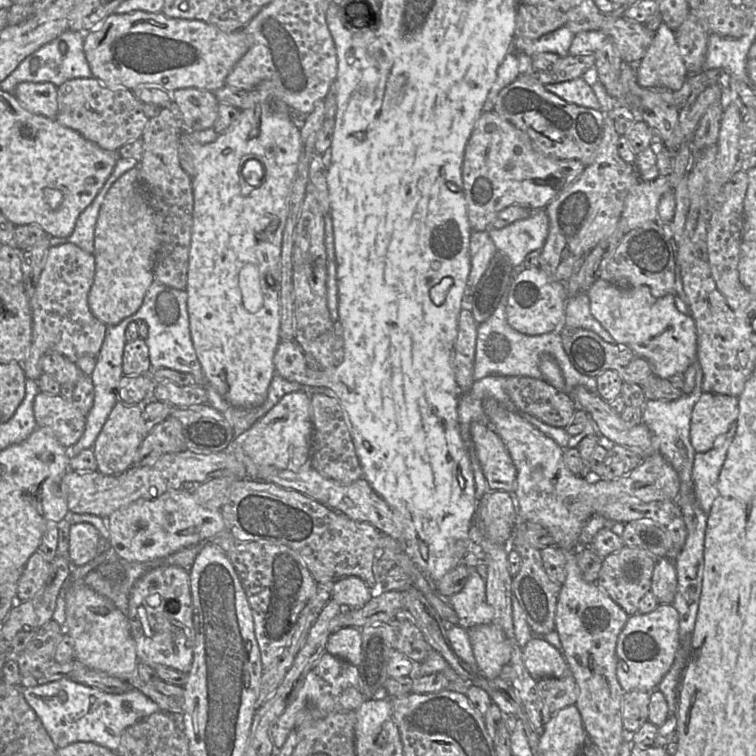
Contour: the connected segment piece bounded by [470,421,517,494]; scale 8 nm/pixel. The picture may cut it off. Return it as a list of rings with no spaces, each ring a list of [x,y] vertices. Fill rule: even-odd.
[[[476,421],[470,424],[470,434],[489,490],[513,494],[517,470],[502,439],[491,426]]]

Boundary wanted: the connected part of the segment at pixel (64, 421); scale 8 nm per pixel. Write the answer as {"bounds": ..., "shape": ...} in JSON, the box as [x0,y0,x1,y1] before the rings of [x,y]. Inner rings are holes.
{"bounds":[33,391,86,448],"shape":[[[40,391],[34,398],[33,412],[38,427],[49,428],[66,448],[75,445],[84,433],[86,415],[59,395]]]}

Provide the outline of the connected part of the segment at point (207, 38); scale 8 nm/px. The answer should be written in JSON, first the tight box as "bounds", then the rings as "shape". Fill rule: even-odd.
{"bounds":[84,11,250,93],"shape":[[[134,11],[126,14],[112,13],[97,28],[84,34],[84,52],[92,75],[104,85],[111,89],[130,89],[133,90],[141,85],[157,85],[164,90],[172,93],[182,88],[198,88],[208,91],[215,91],[226,85],[226,78],[237,62],[244,56],[250,48],[250,38],[243,29],[236,31],[226,31],[216,25],[196,19],[171,18],[162,12]]]}

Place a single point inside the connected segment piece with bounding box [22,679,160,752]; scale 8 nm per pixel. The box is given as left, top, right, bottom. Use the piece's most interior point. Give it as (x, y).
(71, 712)

